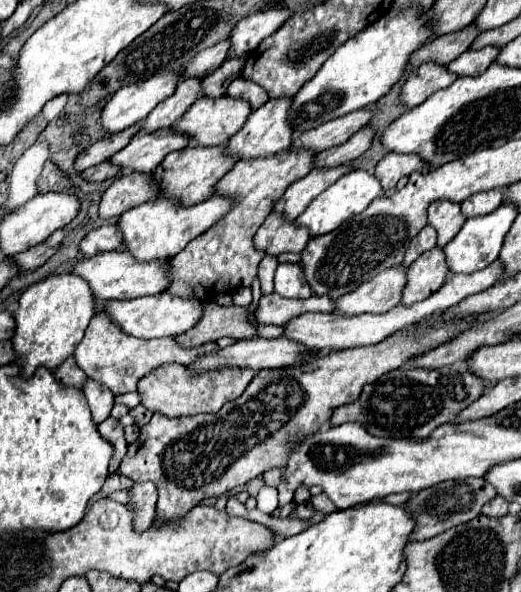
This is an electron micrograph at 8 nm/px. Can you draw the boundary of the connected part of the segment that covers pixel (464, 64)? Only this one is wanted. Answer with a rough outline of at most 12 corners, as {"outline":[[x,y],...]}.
{"outline":[[501,48],[467,50],[447,64],[457,76],[479,76]]}

